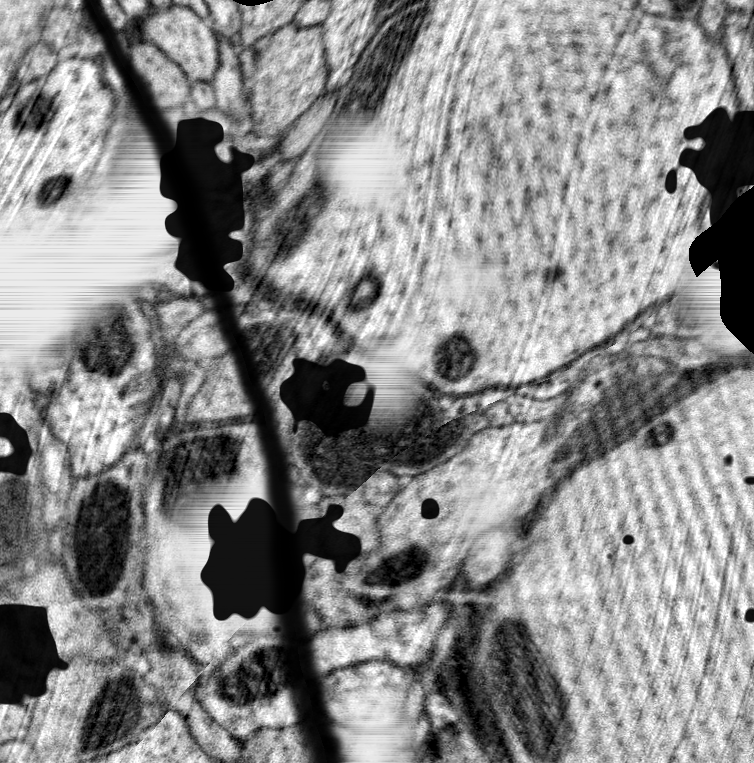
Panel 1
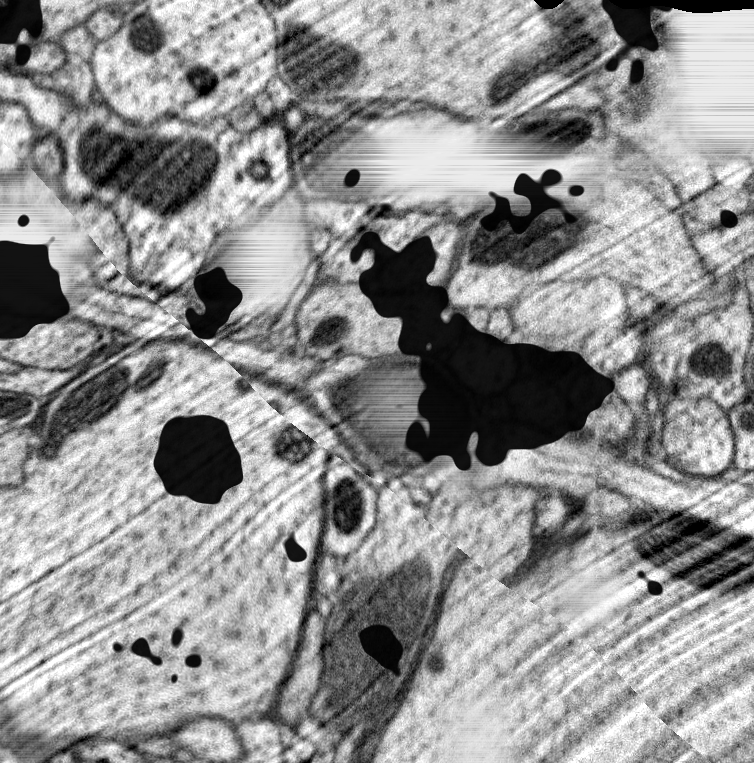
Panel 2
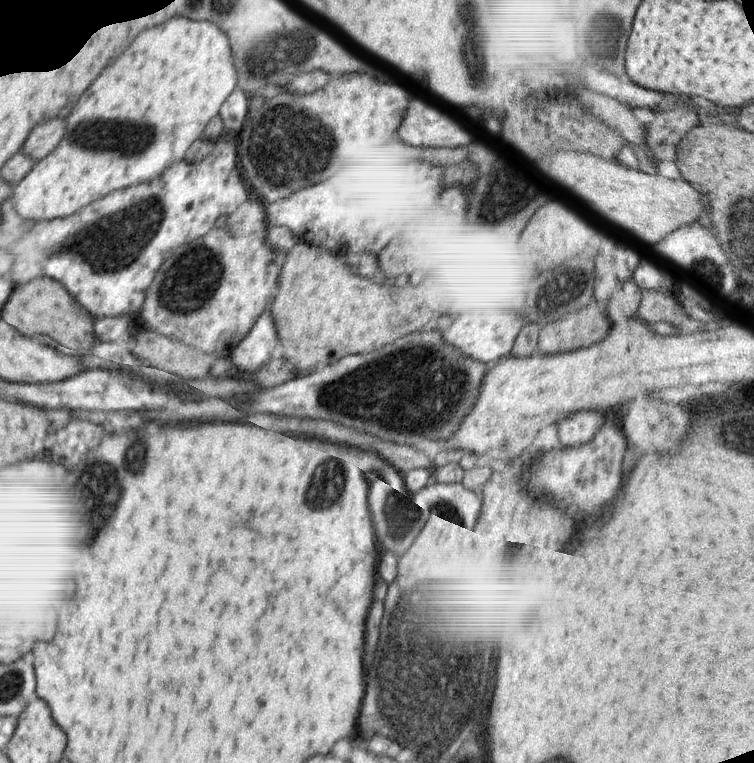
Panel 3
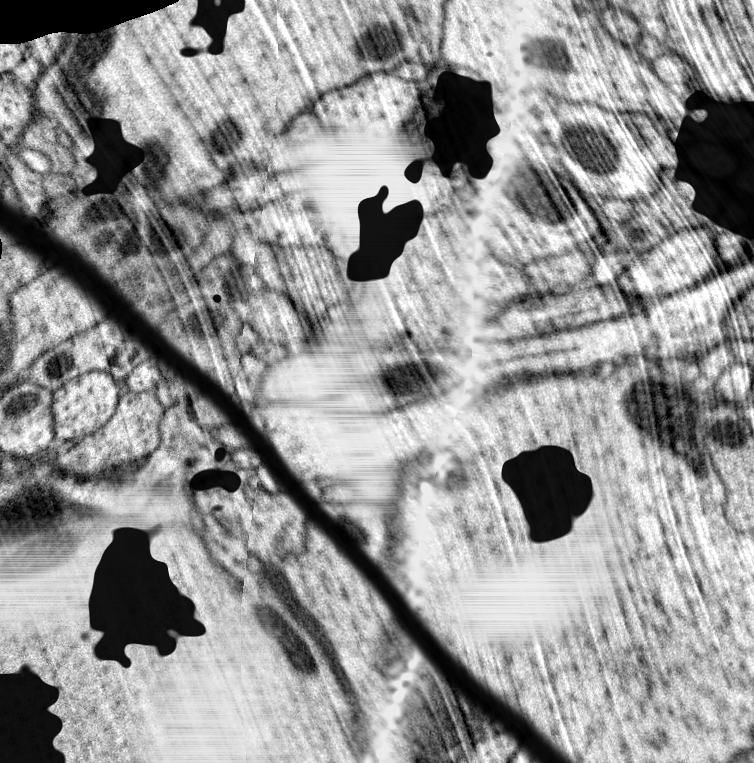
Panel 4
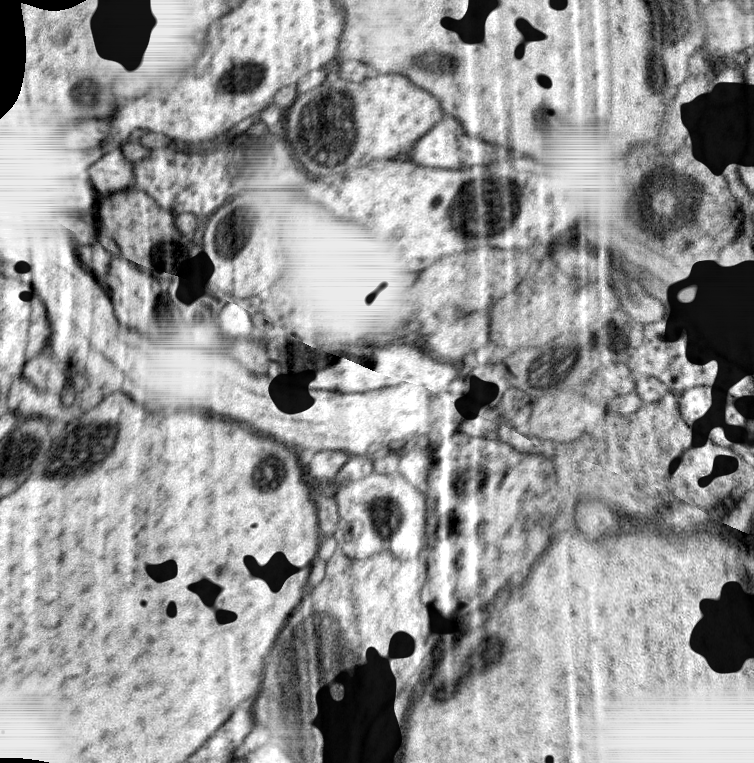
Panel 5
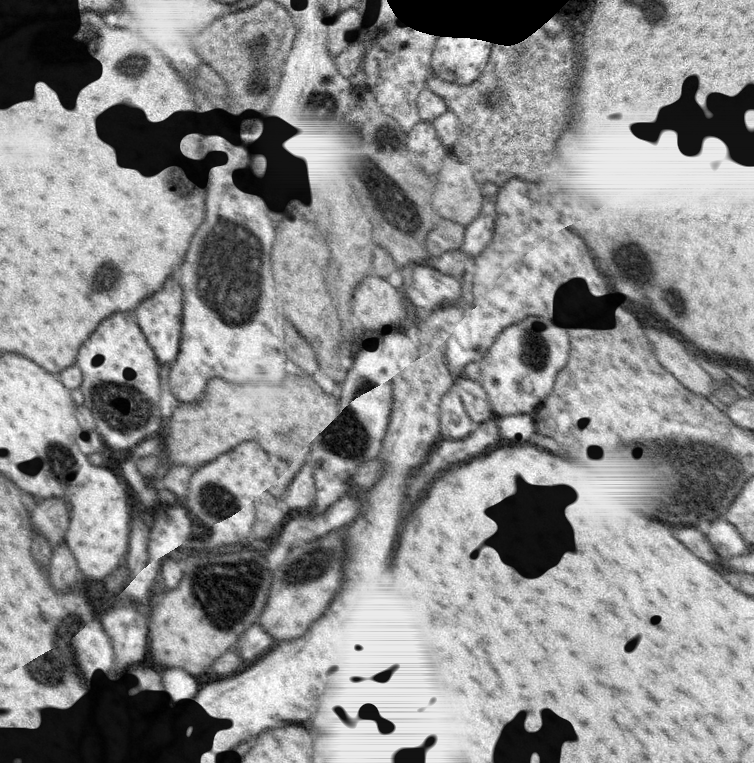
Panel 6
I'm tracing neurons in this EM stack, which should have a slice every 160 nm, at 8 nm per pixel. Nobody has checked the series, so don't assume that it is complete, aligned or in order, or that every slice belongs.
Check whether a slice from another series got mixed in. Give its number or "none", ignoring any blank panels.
none

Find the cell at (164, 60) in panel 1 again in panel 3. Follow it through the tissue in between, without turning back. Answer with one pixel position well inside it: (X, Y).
(34, 307)

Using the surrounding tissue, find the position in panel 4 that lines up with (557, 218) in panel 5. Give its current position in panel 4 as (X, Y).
(199, 255)

